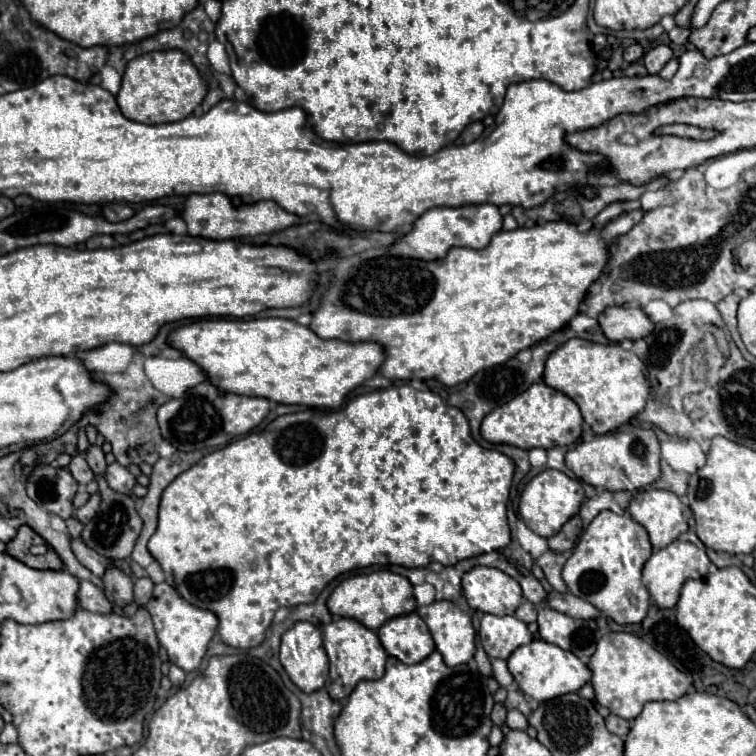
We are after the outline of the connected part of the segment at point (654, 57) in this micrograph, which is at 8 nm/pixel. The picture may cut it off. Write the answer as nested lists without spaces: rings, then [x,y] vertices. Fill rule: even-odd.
[[[654,45],[646,51],[644,55],[644,65],[648,69],[648,73],[658,73],[666,61],[672,59],[672,49],[668,45]]]

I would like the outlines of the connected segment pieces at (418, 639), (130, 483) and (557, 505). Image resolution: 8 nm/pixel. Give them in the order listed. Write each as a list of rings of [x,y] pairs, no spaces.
[[[418,613],[390,619],[378,629],[378,637],[386,653],[398,657],[402,663],[424,661],[434,651],[430,631]]]
[[[120,463],[108,465],[106,481],[108,481],[108,485],[110,485],[114,491],[126,493],[126,495],[130,495],[132,489],[134,489],[134,485],[136,485],[136,477],[134,477],[126,467],[122,467]]]
[[[546,469],[542,473],[538,473],[534,479],[530,479],[530,483],[524,487],[524,493],[520,497],[520,517],[522,521],[540,537],[552,537],[554,533],[558,533],[562,529],[562,525],[566,521],[570,521],[570,517],[574,517],[580,511],[580,505],[584,503],[584,489],[582,483],[576,479],[570,479],[568,475],[564,475],[562,471],[556,469]]]

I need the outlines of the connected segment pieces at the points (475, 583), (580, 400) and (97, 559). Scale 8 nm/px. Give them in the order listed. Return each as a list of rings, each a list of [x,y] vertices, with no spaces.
[[[474,567],[462,577],[468,605],[490,615],[514,615],[522,603],[518,581],[494,567]]]
[[[570,339],[548,357],[544,383],[574,399],[594,433],[608,433],[628,423],[644,409],[650,393],[644,363],[638,355],[624,351],[618,343],[602,345],[586,339]]]
[[[72,539],[72,549],[74,549],[78,561],[80,561],[86,569],[90,569],[94,575],[98,575],[98,577],[104,577],[104,573],[106,573],[110,567],[116,567],[110,559],[98,555],[98,553],[94,553],[90,547],[86,547],[80,539]]]

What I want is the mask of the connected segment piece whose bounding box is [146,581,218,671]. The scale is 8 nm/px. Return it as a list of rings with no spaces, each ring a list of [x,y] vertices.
[[[166,581],[156,583],[154,585],[154,595],[148,601],[146,609],[152,615],[154,621],[154,629],[158,635],[158,641],[162,647],[166,647],[170,663],[178,665],[184,671],[194,671],[200,667],[202,657],[206,655],[208,643],[216,633],[218,627],[218,617],[208,611],[208,609],[200,609],[192,603],[188,603],[172,585],[168,585]]]

